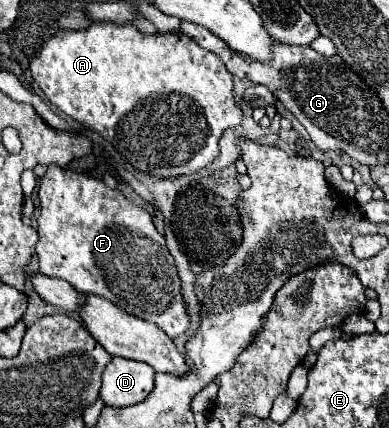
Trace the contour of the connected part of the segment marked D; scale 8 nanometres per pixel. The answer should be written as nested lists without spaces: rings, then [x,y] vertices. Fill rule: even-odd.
[[[113,357],[101,377],[99,397],[109,407],[129,407],[153,389],[155,371],[145,363]]]

